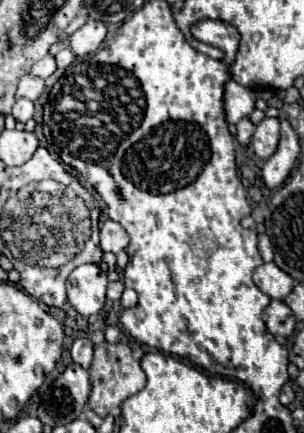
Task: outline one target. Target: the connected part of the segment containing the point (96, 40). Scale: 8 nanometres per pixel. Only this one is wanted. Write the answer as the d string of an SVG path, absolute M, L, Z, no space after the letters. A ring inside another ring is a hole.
M87 21L71 35L71 49L75 55L89 55L99 49L107 35L107 25L103 21Z

